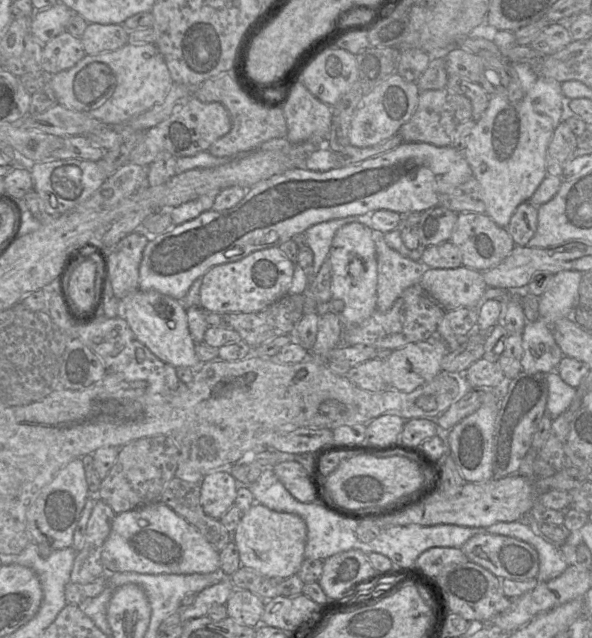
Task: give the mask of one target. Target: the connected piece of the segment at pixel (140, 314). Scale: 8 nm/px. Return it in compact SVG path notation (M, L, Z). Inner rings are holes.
M138 289L119 300L117 316L126 320L136 338L163 362L175 368L196 368L200 364L188 327L187 310L180 300L154 290Z

